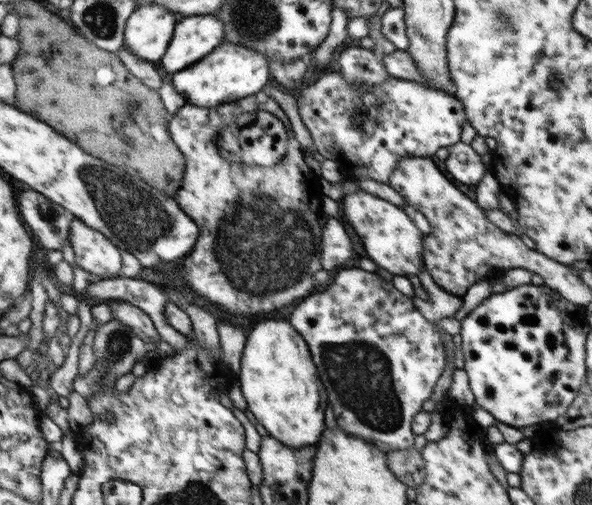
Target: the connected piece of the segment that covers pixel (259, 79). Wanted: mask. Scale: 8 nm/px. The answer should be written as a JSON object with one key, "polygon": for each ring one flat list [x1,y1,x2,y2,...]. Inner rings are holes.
{"polygon":[[225,41,209,56,205,56,189,68,182,69,181,72,173,73,172,84,186,103,199,108,233,103,262,94,263,87,269,83,271,66,268,60,263,53,254,49]]}

